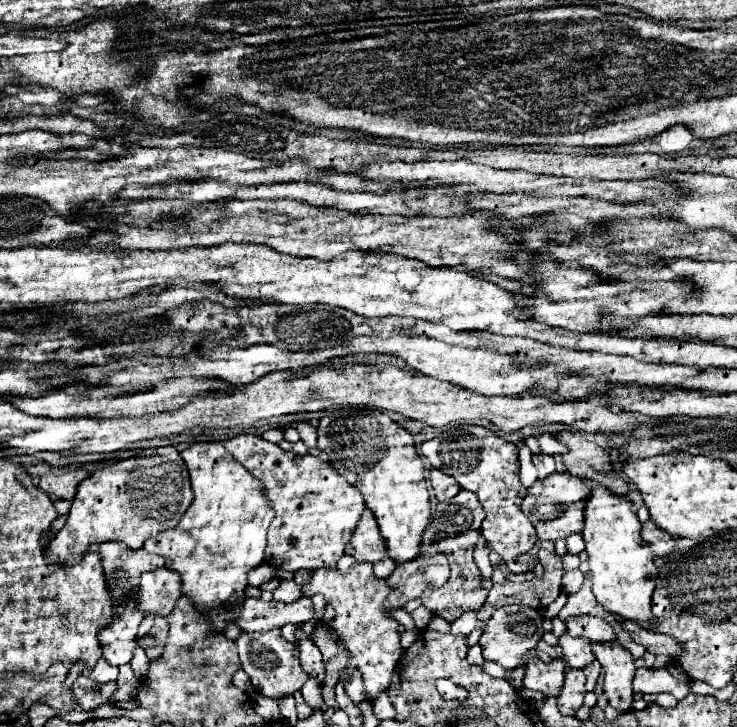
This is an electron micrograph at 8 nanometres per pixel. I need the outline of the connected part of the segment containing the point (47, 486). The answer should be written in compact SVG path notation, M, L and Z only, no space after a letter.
M84 467L56 469L56 471L42 475L40 481L38 481L38 487L54 499L72 499L78 481L82 481L86 475L88 473L86 473Z

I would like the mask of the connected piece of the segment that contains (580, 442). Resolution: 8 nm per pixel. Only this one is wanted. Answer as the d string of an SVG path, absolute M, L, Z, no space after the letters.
M560 431L554 437L568 447L568 451L562 453L562 463L566 465L568 473L582 479L598 481L598 475L610 469L608 451L586 441L580 433Z

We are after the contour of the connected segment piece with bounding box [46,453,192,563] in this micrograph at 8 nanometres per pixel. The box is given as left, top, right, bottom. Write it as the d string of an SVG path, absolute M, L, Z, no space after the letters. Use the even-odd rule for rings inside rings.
M174 453L174 461L160 463L158 459L162 457L130 457L104 465L86 477L76 489L66 525L46 549L46 559L50 563L76 563L76 557L88 551L90 543L104 541L122 541L132 549L140 549L148 537L178 525L192 501L188 469L178 453ZM144 459L156 461L150 465Z

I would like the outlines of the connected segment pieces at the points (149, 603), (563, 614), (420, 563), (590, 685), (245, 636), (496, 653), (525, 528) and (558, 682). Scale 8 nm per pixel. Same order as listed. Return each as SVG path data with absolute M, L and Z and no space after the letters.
M160 567L160 569L154 569L154 571L142 573L142 575L140 575L138 593L132 595L132 601L130 601L130 603L124 603L124 605L116 607L116 609L114 609L112 623L110 623L106 629L100 629L102 633L98 633L100 647L102 647L102 657L104 657L110 665L130 663L132 651L134 651L134 645L136 645L136 629L138 629L138 623L140 623L146 615L162 615L162 617L168 617L180 597L182 597L182 579L180 579L180 575L174 573L172 569Z
M588 579L584 581L584 585L582 585L582 589L580 589L578 593L568 595L568 603L566 603L566 605L562 607L562 611L558 613L558 617L560 617L562 621L566 621L566 619L572 617L572 615L598 615L598 617L602 617L602 619L606 619L606 621L612 621L612 615L606 613L606 611L598 605L598 601L594 599L594 595L592 595L592 585L590 585Z
M416 557L416 561L412 559L400 563L386 579L378 579L372 573L370 563L354 563L346 575L332 569L316 569L310 573L310 581L300 587L302 597L314 597L316 593L326 597L336 613L330 621L330 629L338 635L338 643L348 653L348 667L342 671L336 689L344 689L354 671L362 675L366 701L374 703L388 689L392 671L398 663L398 657L402 655L398 621L390 615L390 611L400 609L406 601L420 597L422 591L430 585L444 585L448 573L450 571L446 563L434 563L428 557Z
M592 661L592 663L586 665L582 671L584 671L584 675L586 675L586 689L588 689L588 691L594 691L596 679L598 679L598 675L600 675L600 663L598 663L598 661Z
M280 629L260 631L260 633L242 631L240 637L236 639L236 647L238 647L242 669L250 677L254 689L260 691L264 697L278 699L284 695L292 695L300 691L308 679L308 673L304 673L300 665L300 651L280 635Z
M506 605L506 609L498 609L490 617L478 641L478 645L484 649L484 659L498 661L504 669L516 669L520 659L526 655L526 651L534 649L538 639L542 637L540 625L542 625L542 615L538 609L522 607L522 605Z
M460 425L422 443L422 453L432 467L442 469L442 473L450 473L462 489L474 491L478 495L486 511L486 519L482 521L482 535L486 537L488 547L496 551L506 563L512 563L520 553L528 553L534 547L536 531L528 517L520 511L526 489L518 479L520 461L518 447L514 443L498 437L486 427Z
M530 657L524 673L524 687L532 691L540 691L544 695L558 695L564 681L564 661L552 659L550 663L544 663L538 657Z

